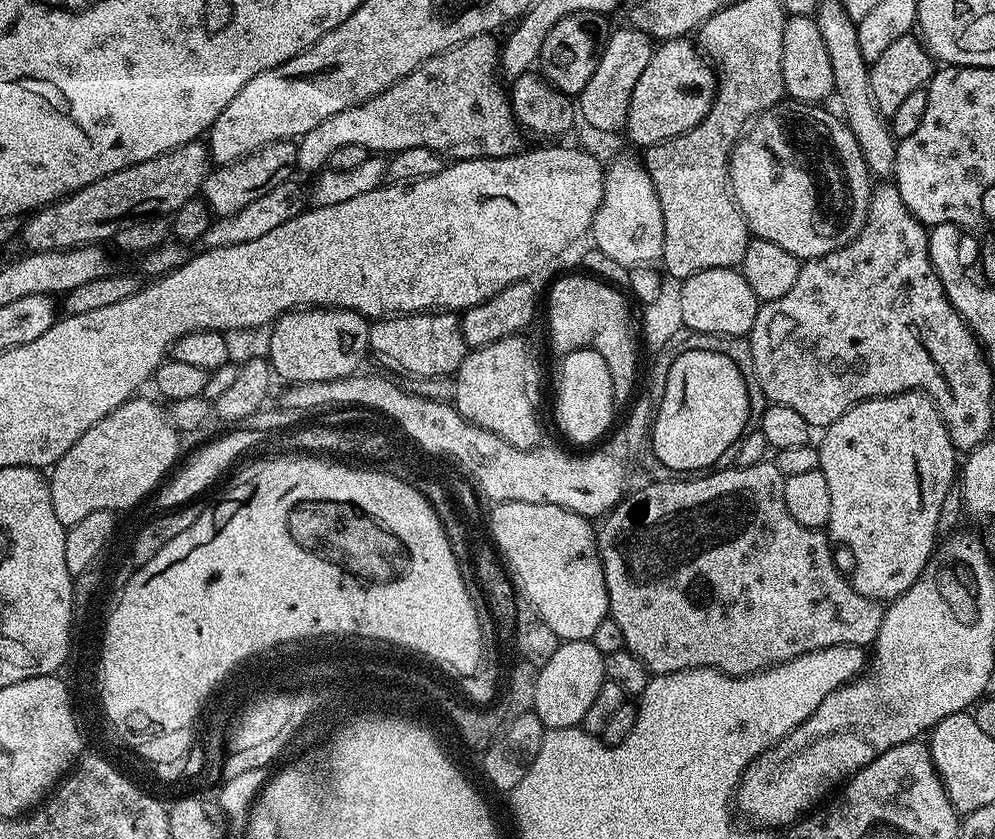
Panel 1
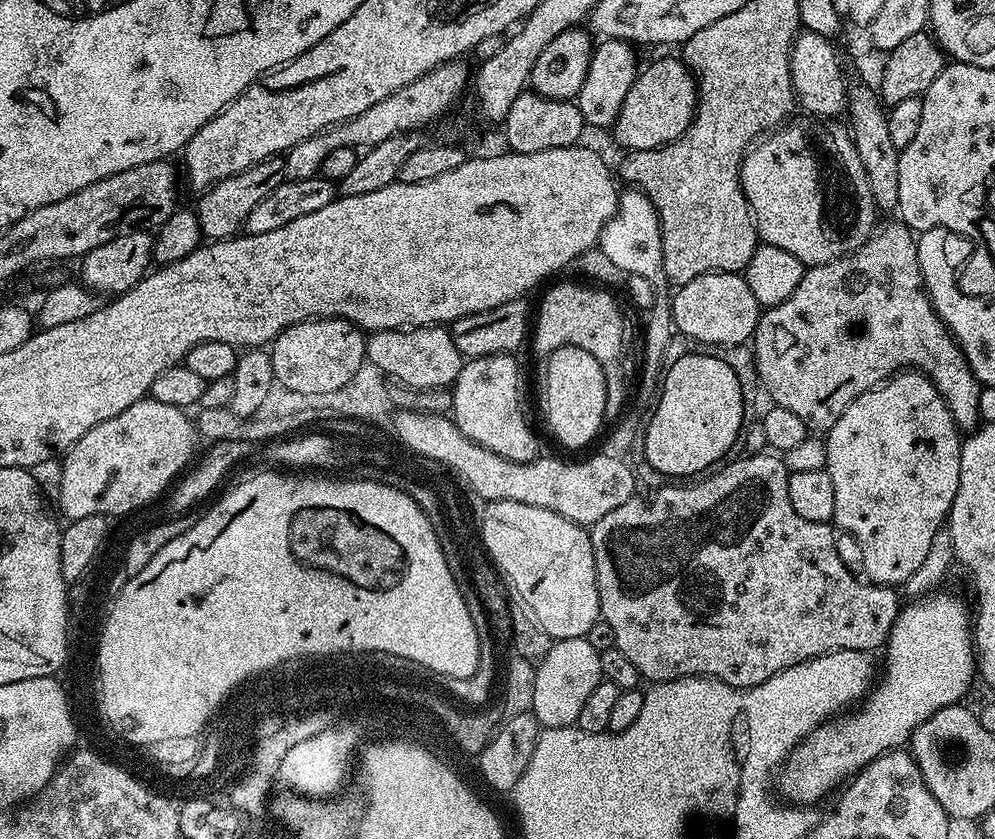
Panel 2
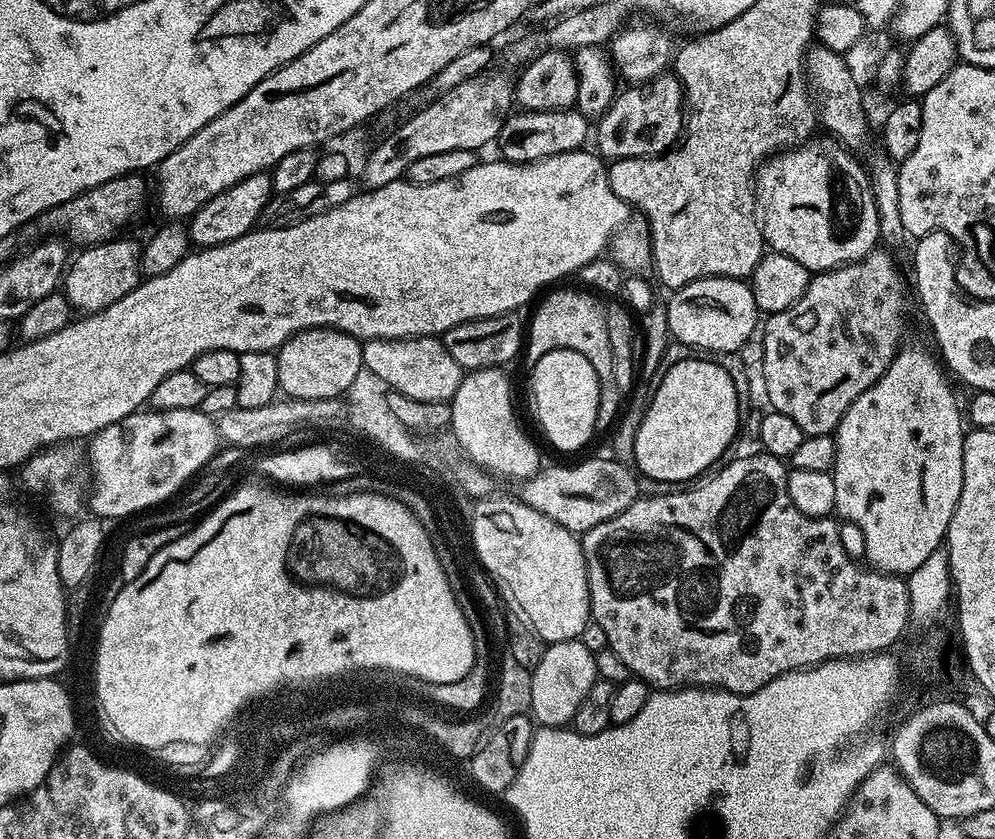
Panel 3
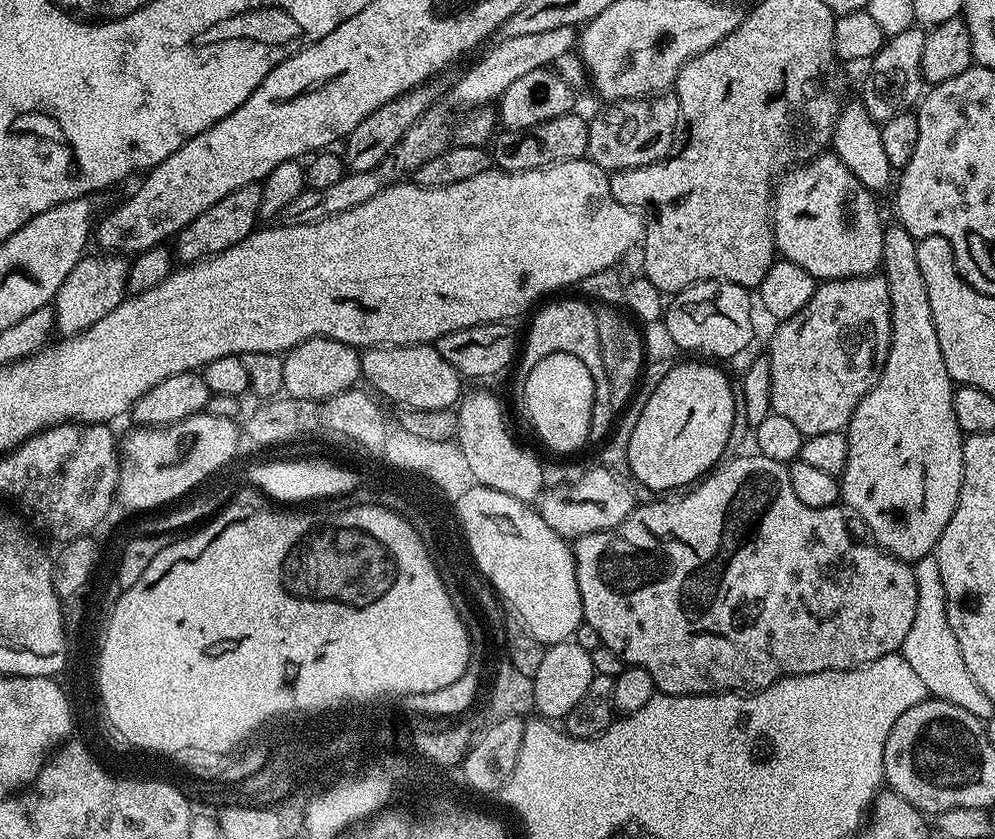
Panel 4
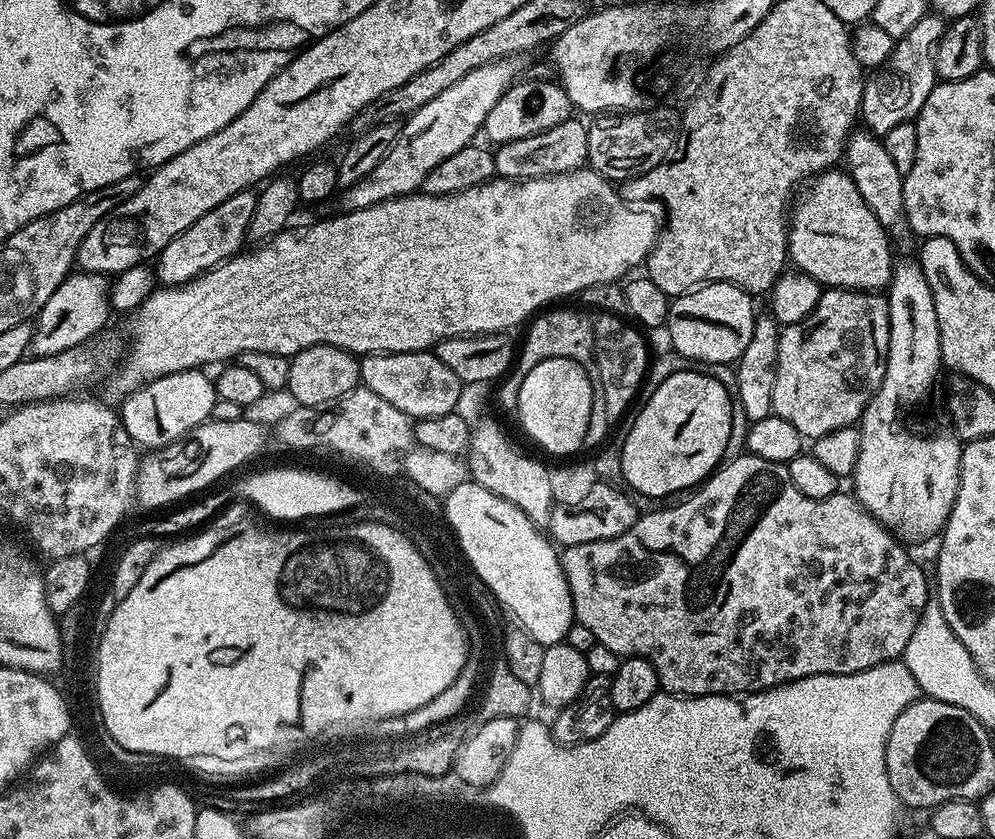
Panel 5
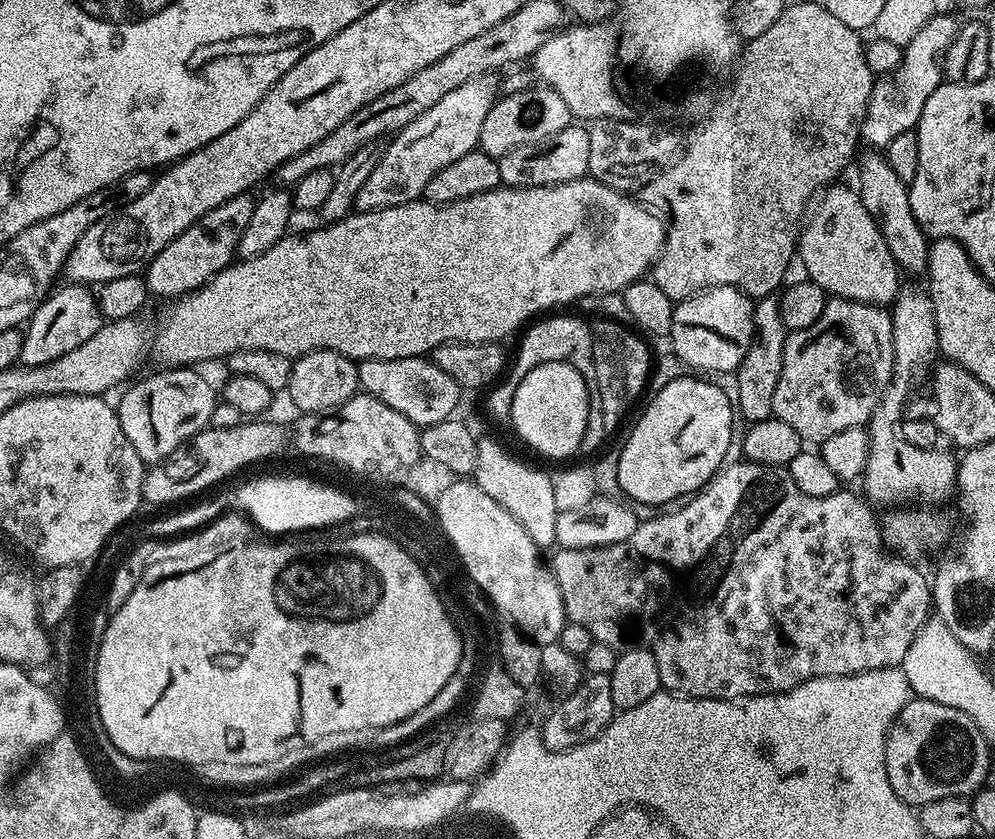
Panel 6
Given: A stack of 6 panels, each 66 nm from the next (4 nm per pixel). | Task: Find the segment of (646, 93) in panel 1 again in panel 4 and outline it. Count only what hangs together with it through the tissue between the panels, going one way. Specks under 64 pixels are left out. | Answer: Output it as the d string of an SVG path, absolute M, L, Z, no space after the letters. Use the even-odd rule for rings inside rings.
M657 94L639 100L617 100L609 103L596 117L588 120L587 159L611 174L653 164L673 151L676 127L681 127L680 103L674 94Z

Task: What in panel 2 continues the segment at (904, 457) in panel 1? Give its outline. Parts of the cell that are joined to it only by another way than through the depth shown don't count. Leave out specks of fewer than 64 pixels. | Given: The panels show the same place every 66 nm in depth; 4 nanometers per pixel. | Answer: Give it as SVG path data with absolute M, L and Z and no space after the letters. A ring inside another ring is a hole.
M919 370L897 372L895 376L888 377L877 388L866 390L866 394L854 398L854 402L850 402L850 406L846 406L846 410L842 410L842 418L838 418L838 422L834 422L834 426L828 429L824 445L826 446L826 470L830 474L830 482L834 482L834 514L832 520L841 533L843 533L842 531L849 532L856 539L856 544L860 547L860 560L864 563L865 573L863 572L863 575L871 583L904 586L918 566L925 561L934 534L946 524L948 511L951 510L954 498L958 494L961 443L962 432L961 429L957 428L956 419L952 417L952 411L948 409L948 404L934 386L931 378L925 376Z

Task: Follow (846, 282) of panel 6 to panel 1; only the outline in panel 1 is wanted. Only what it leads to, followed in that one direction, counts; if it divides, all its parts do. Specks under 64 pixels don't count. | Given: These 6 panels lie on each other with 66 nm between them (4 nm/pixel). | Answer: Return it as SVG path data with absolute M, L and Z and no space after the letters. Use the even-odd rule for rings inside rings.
M781 102L775 104L773 108L767 108L765 112L760 113L755 120L751 121L750 127L732 147L732 157L728 159L728 187L732 189L732 197L736 200L744 221L748 223L749 233L755 239L774 242L774 246L782 246L782 250L794 254L801 262L825 256L846 246L862 231L868 213L868 199L871 198L873 190L873 185L868 184L868 180L870 181L870 173L864 161L864 155L847 124L837 113L835 116L834 113L827 112L824 106L814 104Z

